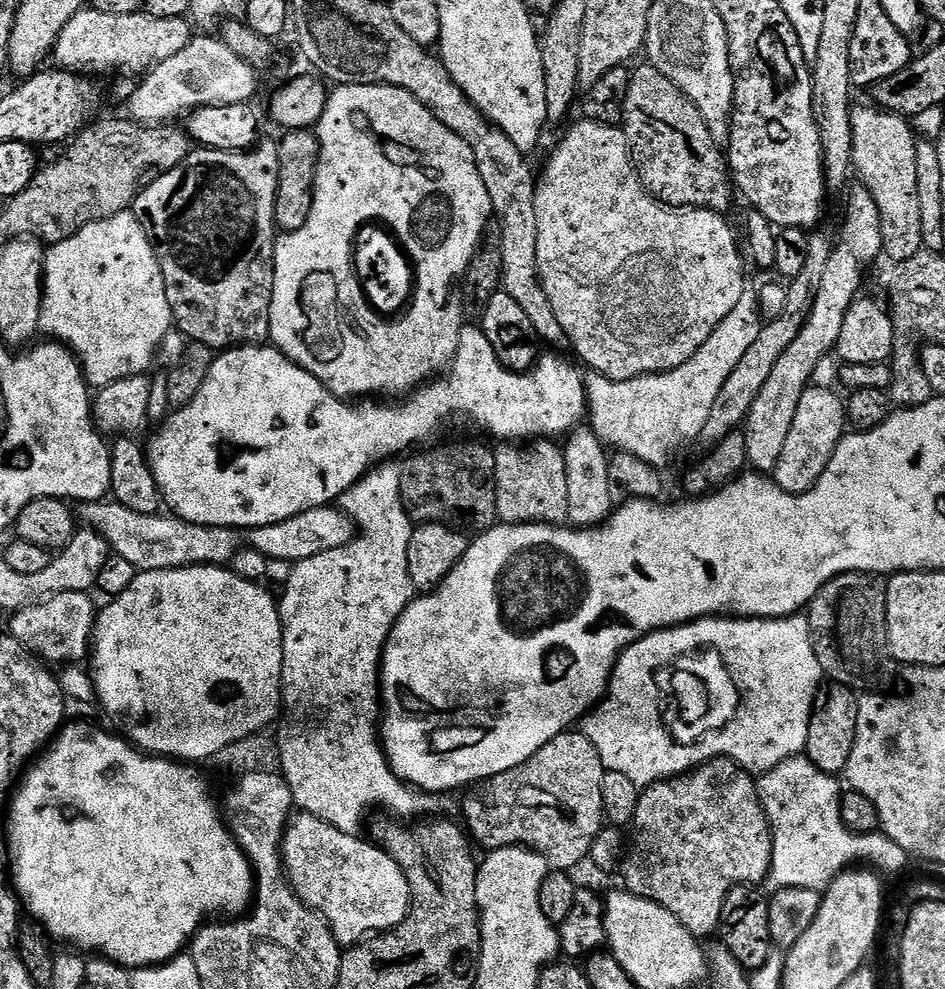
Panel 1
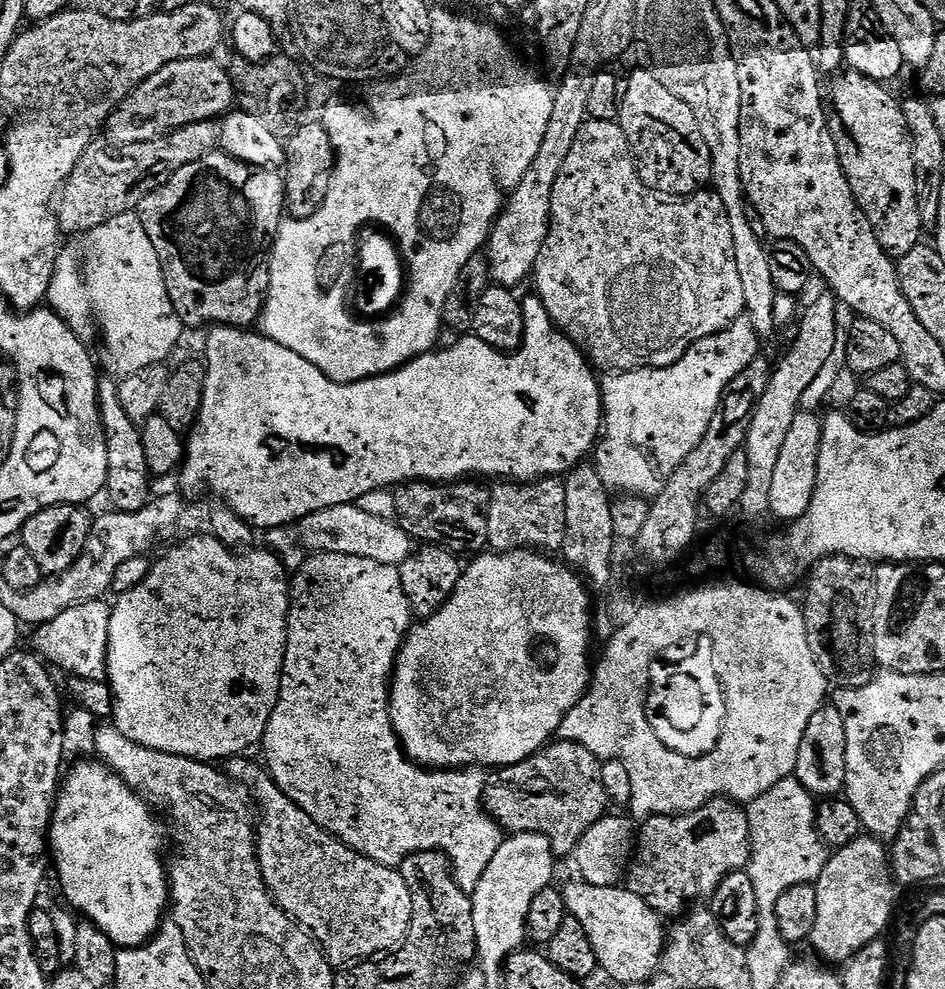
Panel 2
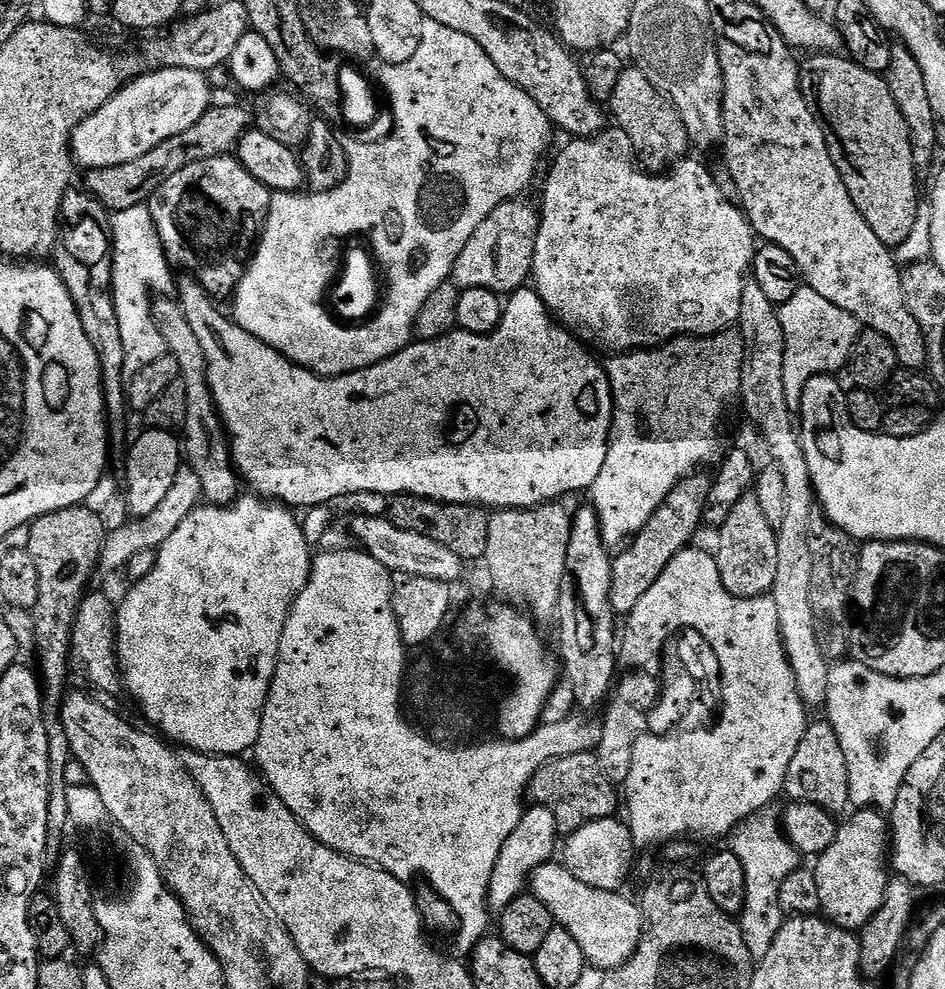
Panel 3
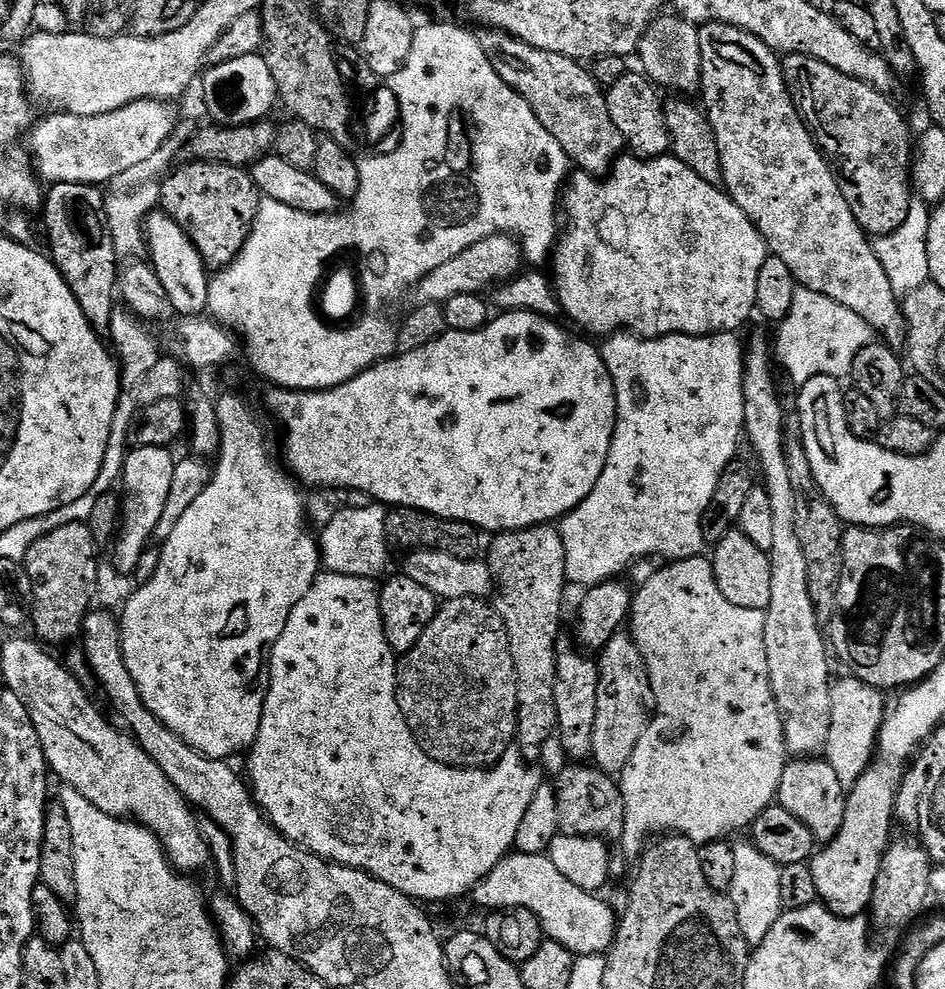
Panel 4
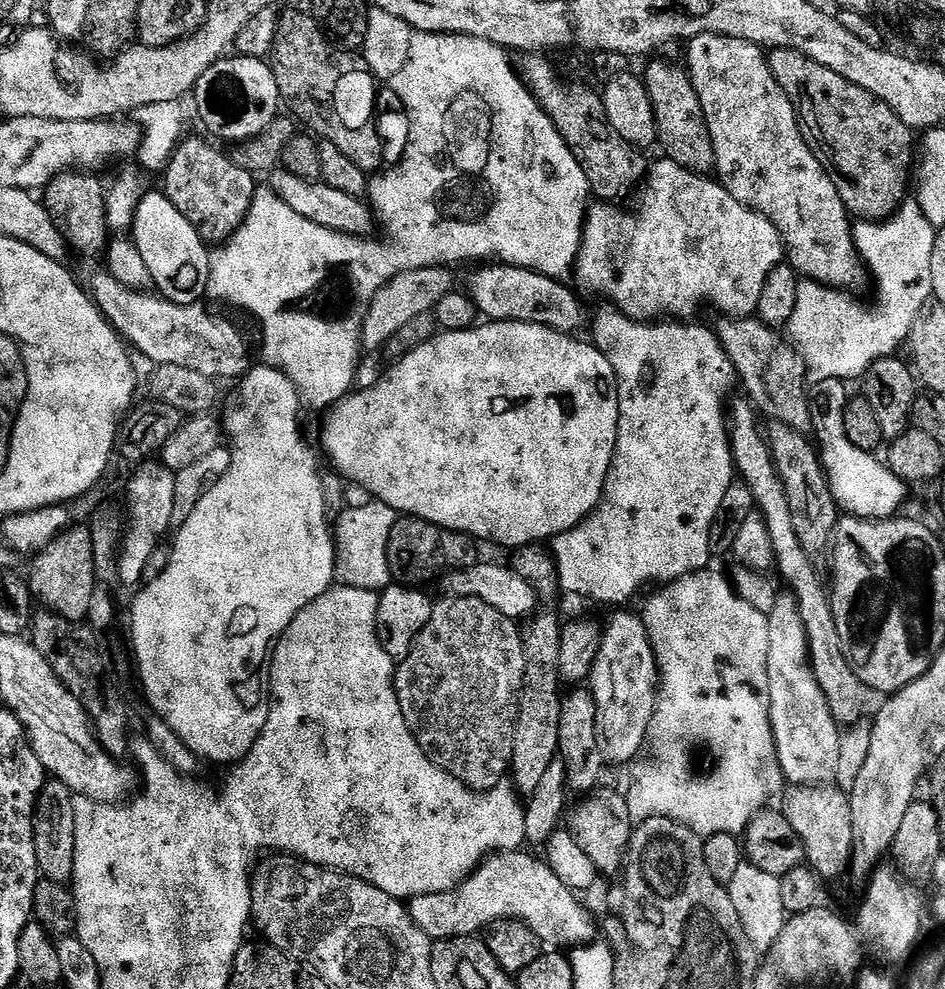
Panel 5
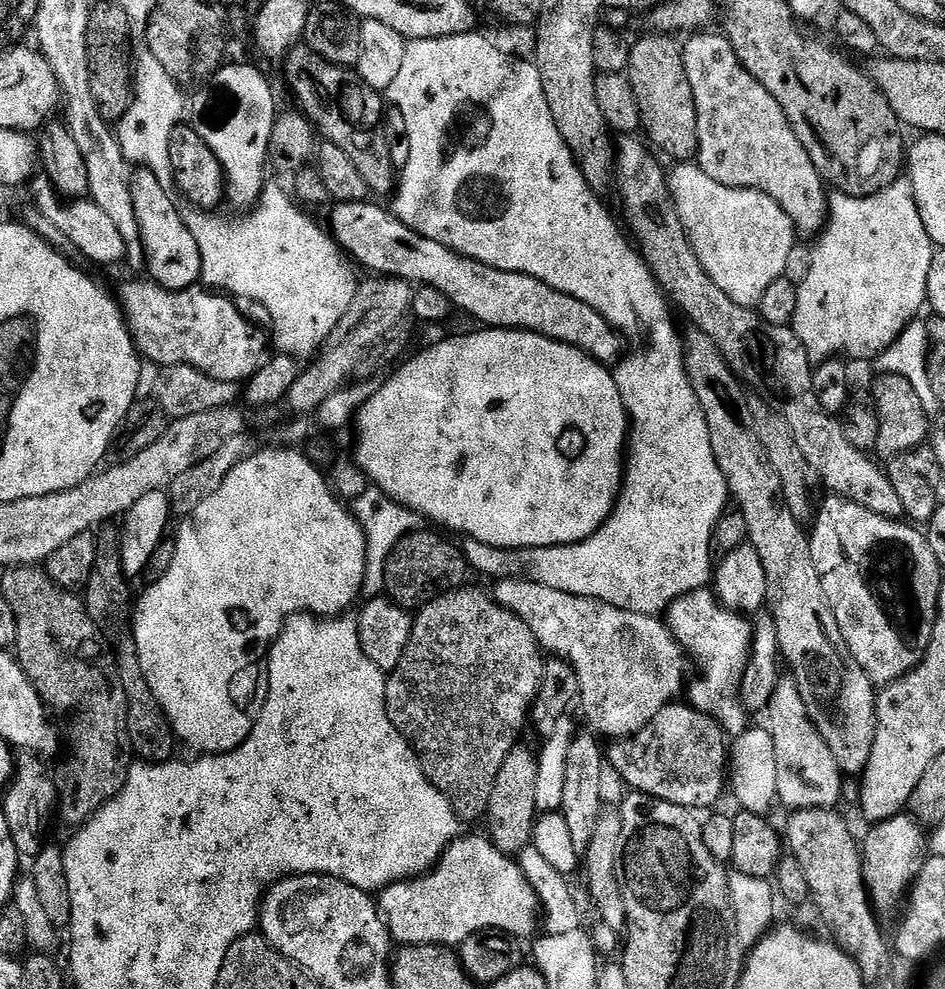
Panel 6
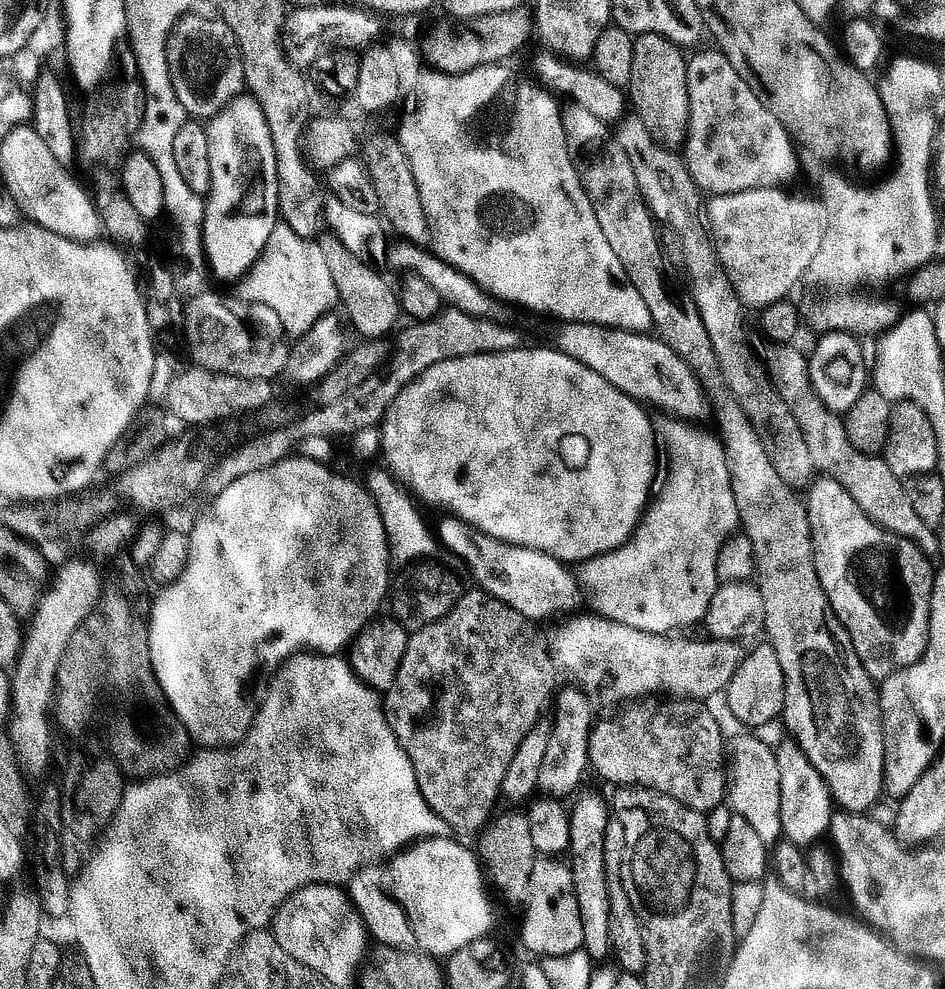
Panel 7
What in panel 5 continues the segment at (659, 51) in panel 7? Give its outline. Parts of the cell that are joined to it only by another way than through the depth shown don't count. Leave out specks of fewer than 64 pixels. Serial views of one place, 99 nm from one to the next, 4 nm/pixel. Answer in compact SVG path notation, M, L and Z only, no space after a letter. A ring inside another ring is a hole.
M651 60L647 61L648 69L642 72L642 79L650 94L650 106L654 106L656 139L659 147L664 147L663 155L691 172L711 173L716 166L714 146L706 126L702 102L698 102L687 67L680 65L679 68L668 60Z

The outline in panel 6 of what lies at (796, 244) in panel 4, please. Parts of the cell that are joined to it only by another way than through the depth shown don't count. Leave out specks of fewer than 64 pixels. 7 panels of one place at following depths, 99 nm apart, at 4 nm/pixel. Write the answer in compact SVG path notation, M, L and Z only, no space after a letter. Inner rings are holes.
M704 30L699 34L689 35L687 40L688 45L685 43L682 48L684 65L698 114L698 150L694 157L695 163L722 186L749 188L774 198L774 202L778 202L778 206L782 206L784 213L790 217L793 228L801 237L815 237L828 218L829 193L810 154L806 154L802 142L794 134L782 106L778 106L770 92L747 72L742 62L738 62L727 36L715 36L712 30Z

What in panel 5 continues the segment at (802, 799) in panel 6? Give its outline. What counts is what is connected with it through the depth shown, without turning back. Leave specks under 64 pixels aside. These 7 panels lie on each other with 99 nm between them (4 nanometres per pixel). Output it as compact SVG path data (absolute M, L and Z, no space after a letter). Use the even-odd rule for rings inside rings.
M791 595L777 599L772 612L767 613L770 626L770 654L766 654L766 674L768 675L768 702L770 704L770 722L776 743L776 757L785 781L792 786L802 784L827 784L835 781L838 770L839 744L842 730L832 718L828 706L829 699L812 671L809 657L808 631L802 621L798 605Z

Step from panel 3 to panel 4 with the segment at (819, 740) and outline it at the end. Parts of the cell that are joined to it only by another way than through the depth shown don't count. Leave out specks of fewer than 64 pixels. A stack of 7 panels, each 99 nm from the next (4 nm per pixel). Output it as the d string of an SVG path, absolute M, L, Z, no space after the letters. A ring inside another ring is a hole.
M796 758L785 764L778 804L811 829L820 842L829 842L839 835L848 810L846 789L834 766L824 758Z

